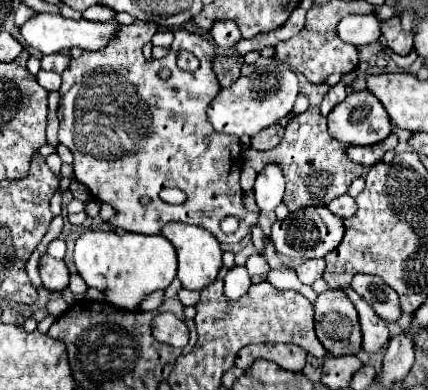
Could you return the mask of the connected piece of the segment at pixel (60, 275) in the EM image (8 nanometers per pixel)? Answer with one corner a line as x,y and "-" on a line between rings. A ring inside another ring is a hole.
43,255
43,259
39,261
39,271
41,271
43,285
51,291
61,291
69,285
69,269
67,269
65,261
61,261
61,259

